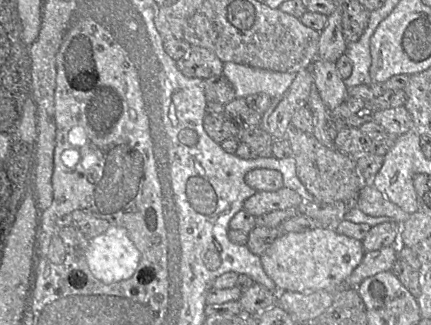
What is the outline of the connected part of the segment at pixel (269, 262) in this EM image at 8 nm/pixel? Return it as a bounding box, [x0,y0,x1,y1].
[260,227,365,293]

